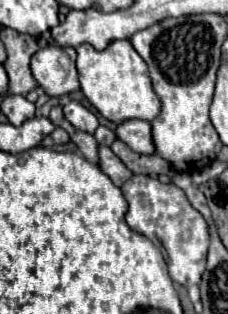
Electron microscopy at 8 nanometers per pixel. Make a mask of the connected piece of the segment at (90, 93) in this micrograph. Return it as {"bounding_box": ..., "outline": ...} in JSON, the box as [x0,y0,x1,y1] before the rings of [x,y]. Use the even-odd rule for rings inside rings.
{"bounding_box":[77,40,161,124],"outline":[[[117,40],[107,50],[99,52],[89,44],[77,48],[77,70],[85,98],[97,108],[97,112],[121,124],[125,120],[147,120],[151,122],[161,112],[161,100],[157,98],[145,60],[133,50],[129,40]]]}

